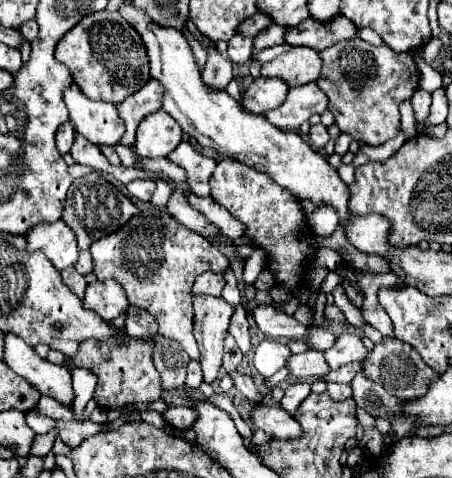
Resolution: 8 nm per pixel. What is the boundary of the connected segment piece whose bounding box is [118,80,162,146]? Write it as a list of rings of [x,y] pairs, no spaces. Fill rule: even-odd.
[[[156,80],[142,86],[142,90],[138,90],[138,94],[132,94],[130,98],[126,98],[126,102],[122,102],[122,106],[118,106],[120,118],[126,126],[126,132],[120,138],[120,144],[134,146],[134,136],[136,136],[138,124],[148,114],[152,114],[160,108],[162,108],[162,86]]]

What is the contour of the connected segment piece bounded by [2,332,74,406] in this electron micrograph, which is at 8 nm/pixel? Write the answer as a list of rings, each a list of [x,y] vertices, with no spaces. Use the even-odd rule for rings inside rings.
[[[12,332],[4,336],[4,358],[2,360],[16,374],[26,378],[26,382],[38,388],[42,394],[52,396],[64,406],[72,404],[74,390],[72,390],[72,378],[68,370],[40,358],[20,336]]]

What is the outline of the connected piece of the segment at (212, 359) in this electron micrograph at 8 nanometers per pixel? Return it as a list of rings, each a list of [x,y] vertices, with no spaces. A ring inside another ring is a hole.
[[[198,294],[193,296],[193,309],[194,336],[200,348],[204,382],[214,384],[220,374],[224,336],[228,334],[234,306],[228,304],[224,298]]]

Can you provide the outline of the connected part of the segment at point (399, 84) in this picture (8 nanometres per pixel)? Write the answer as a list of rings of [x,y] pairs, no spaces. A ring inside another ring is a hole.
[[[350,38],[346,42],[338,42],[338,44],[322,50],[320,58],[322,58],[322,74],[316,80],[316,84],[328,96],[328,110],[334,114],[336,126],[342,132],[350,134],[354,140],[366,142],[370,146],[380,146],[386,140],[394,138],[400,128],[398,104],[408,100],[412,96],[412,92],[418,88],[418,70],[416,70],[414,58],[410,54],[392,52],[386,44],[372,46],[360,38]]]

